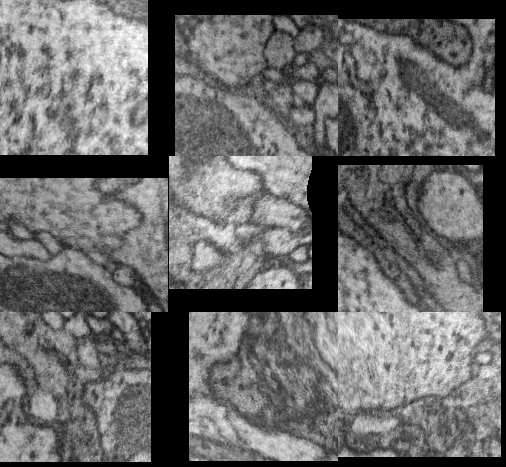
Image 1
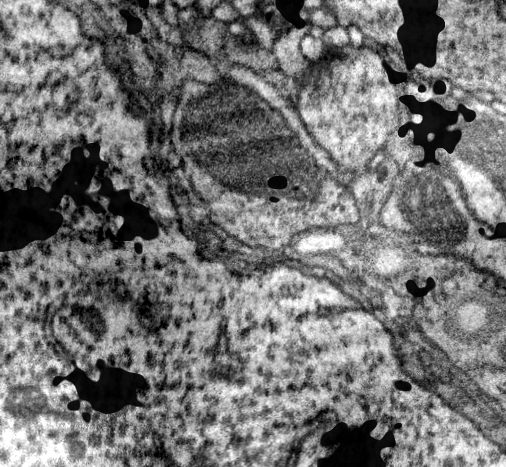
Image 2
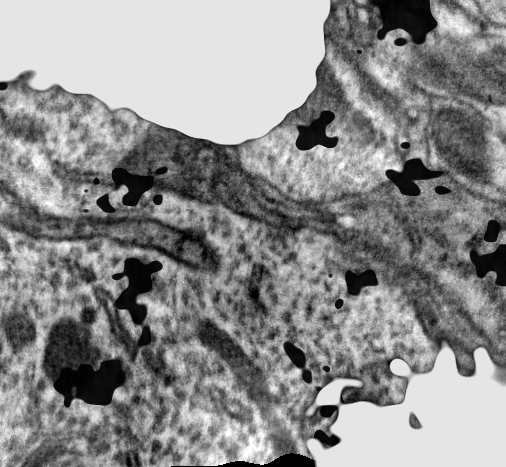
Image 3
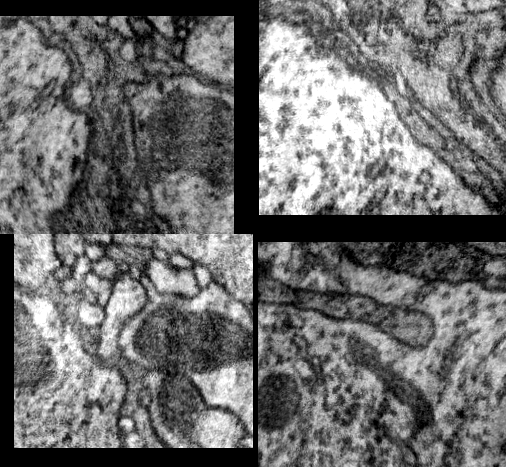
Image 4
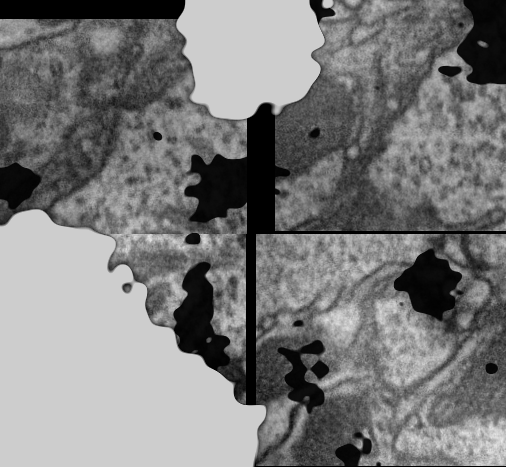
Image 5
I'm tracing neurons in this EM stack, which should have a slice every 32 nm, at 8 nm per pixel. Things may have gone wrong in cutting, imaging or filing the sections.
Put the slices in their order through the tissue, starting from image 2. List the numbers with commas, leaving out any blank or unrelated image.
2, 5, 3, 4, 1

